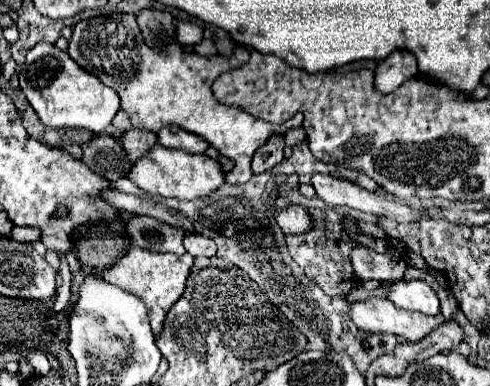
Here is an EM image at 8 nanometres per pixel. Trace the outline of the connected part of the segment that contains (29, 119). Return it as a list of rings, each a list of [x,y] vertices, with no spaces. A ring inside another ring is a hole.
[[[27,105],[25,113],[23,113],[23,127],[27,129],[29,135],[33,135],[35,139],[43,141],[43,133],[45,133],[45,125],[37,119],[37,113],[33,111],[33,107]]]

